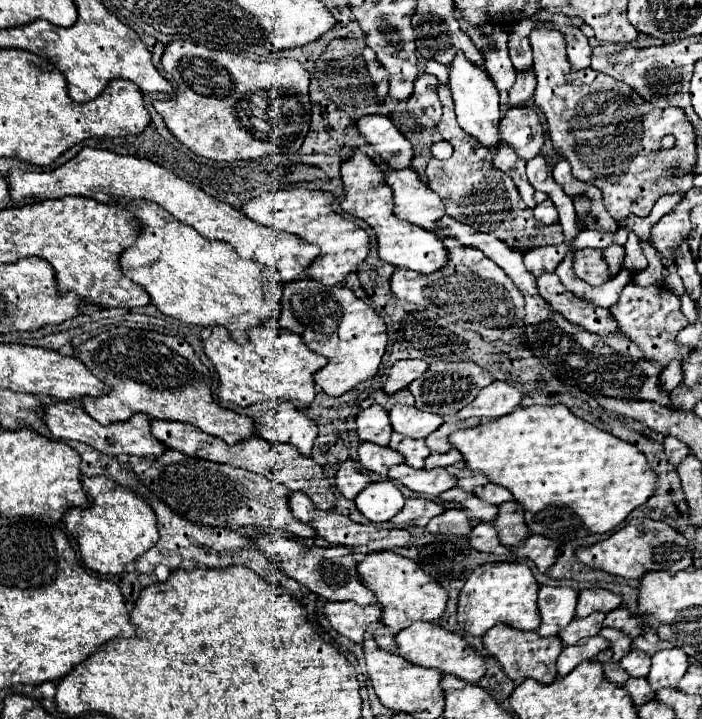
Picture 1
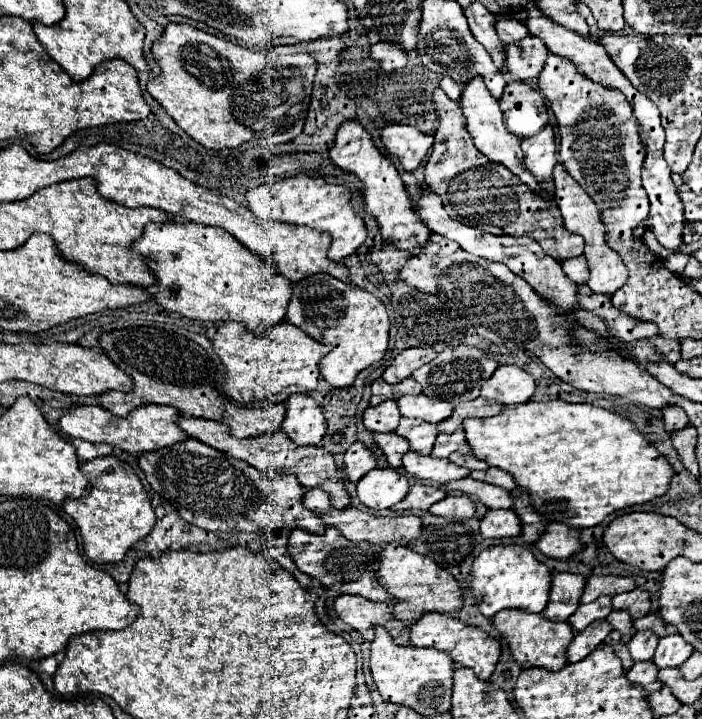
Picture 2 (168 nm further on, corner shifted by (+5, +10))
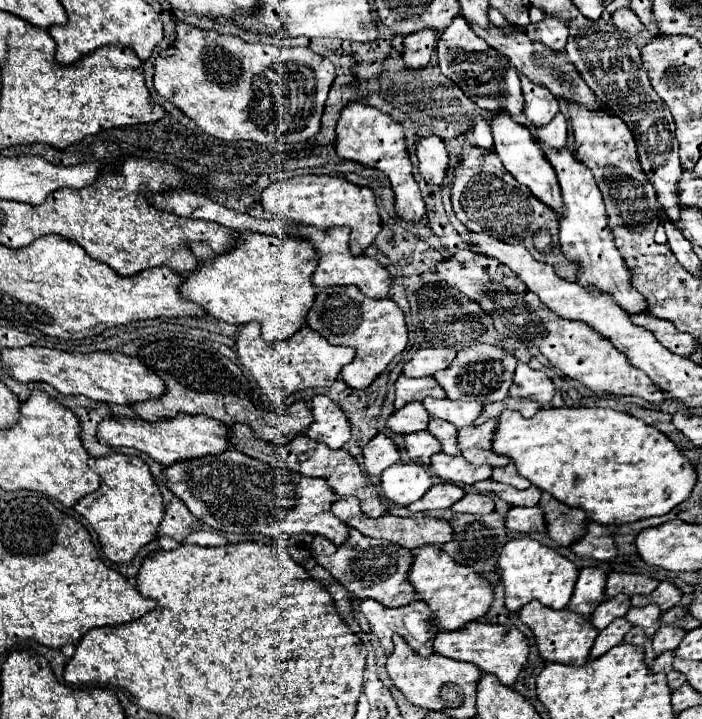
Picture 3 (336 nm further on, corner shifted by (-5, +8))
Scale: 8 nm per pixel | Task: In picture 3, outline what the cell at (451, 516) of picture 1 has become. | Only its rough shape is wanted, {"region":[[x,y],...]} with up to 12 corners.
{"region":[[465,494],[451,506],[453,512],[489,514],[491,494]]}

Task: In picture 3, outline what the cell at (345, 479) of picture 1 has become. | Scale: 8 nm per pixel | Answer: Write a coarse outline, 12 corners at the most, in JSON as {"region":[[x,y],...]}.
{"region":[[381,432],[363,448],[363,466],[379,476],[399,462],[397,446]]}

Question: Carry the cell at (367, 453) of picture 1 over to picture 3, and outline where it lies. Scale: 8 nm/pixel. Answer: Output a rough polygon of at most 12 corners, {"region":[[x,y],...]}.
{"region":[[429,432],[405,434],[405,450],[415,464],[429,464],[441,444]]}

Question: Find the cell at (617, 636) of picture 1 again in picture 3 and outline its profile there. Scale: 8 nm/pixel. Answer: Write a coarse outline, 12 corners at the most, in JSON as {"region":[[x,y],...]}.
{"region":[[659,606],[629,608],[625,618],[647,638],[661,626]]}

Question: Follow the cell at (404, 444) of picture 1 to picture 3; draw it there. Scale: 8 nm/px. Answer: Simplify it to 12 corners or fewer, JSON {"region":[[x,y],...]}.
{"region":[[439,418],[427,432],[441,442],[441,452],[459,456],[457,428]]}

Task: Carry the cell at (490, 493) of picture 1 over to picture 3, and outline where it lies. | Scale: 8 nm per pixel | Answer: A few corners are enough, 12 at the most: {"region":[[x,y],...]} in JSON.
{"region":[[513,464],[493,468],[495,482],[515,486],[519,490],[531,486],[517,474]]}

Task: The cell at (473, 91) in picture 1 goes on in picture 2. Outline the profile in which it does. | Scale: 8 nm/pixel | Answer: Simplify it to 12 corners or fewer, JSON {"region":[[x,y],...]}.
{"region":[[481,78],[463,86],[459,106],[477,150],[537,192],[521,140],[505,128]]}

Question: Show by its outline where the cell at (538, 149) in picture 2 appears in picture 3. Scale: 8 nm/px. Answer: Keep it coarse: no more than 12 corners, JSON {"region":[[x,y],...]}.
{"region":[[559,112],[543,130],[537,144],[563,148],[567,122]]}

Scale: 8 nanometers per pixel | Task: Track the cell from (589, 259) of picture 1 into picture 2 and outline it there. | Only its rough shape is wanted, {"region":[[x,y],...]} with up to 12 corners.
{"region":[[585,256],[565,260],[563,270],[573,282],[585,282]]}

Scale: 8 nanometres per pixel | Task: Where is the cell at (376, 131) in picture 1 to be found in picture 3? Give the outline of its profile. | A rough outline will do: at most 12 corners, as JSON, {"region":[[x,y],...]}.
{"region":[[439,136],[417,140],[419,172],[441,184],[449,154]]}

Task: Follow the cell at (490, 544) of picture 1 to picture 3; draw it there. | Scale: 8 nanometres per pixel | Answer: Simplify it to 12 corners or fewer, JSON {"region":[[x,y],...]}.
{"region":[[509,508],[505,526],[521,534],[545,532],[543,510]]}

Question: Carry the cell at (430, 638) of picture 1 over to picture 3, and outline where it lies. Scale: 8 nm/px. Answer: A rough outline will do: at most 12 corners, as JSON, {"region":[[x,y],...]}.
{"region":[[469,622],[441,630],[433,650],[513,686],[527,638],[511,626]]}

